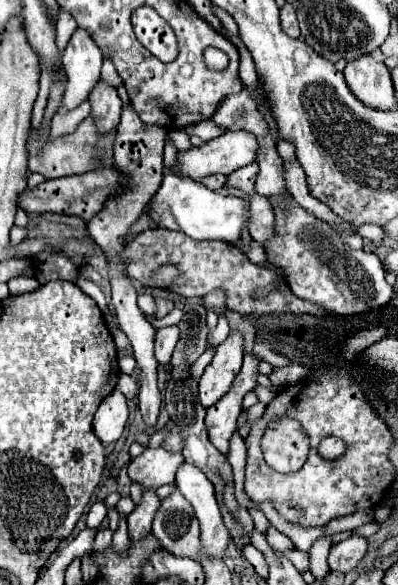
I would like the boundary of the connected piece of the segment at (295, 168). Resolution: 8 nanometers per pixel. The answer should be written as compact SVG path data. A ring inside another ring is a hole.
M292 162L292 164L284 164L284 178L286 178L286 186L290 190L290 194L294 196L294 200L308 212L308 214L314 214L316 218L320 220L326 220L330 224L340 224L342 228L348 228L348 230L354 230L354 226L342 222L338 216L334 216L326 204L318 202L310 192L308 192L308 184L306 184L306 176L304 176L304 170L300 168L298 162Z

